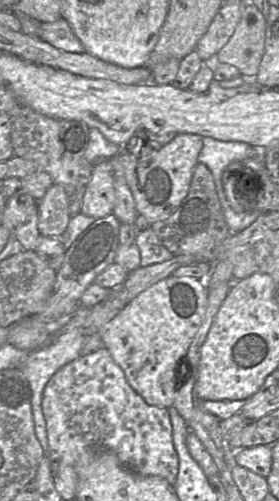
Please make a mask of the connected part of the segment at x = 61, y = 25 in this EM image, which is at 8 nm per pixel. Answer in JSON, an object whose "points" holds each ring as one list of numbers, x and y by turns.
{"points":[[62,17,55,22,40,23,38,37,66,52,78,54,85,52,83,44,74,34,70,24]]}

